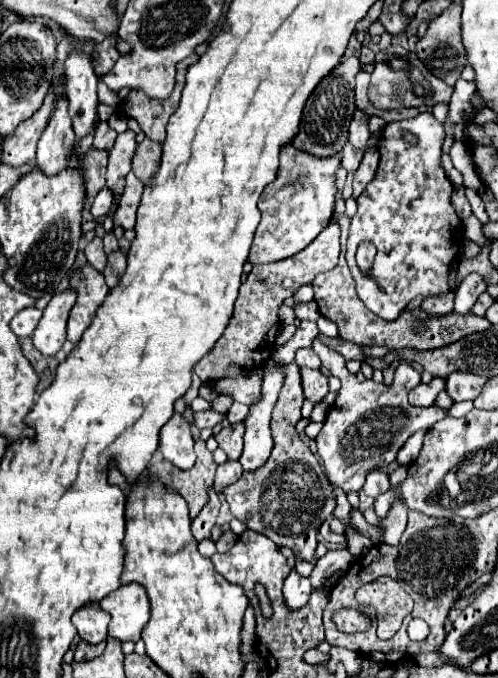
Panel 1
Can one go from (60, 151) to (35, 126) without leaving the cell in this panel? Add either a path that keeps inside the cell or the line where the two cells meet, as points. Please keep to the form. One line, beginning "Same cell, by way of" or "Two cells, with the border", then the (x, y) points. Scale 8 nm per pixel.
Two cells, with the border (35, 163), (38, 140), (44, 133), (44, 130), (46, 129), (48, 122), (50, 122), (51, 115), (54, 115), (55, 112), (56, 86)

